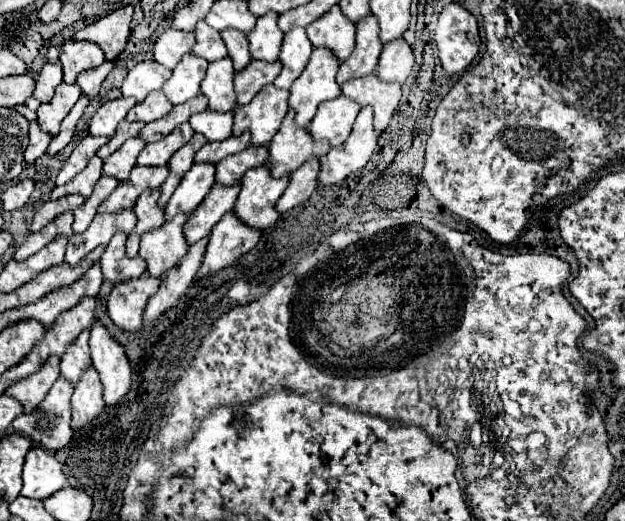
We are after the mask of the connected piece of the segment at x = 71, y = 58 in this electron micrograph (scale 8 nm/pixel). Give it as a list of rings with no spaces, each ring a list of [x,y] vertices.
[[[67,41],[61,47],[59,61],[61,61],[61,67],[63,67],[63,81],[75,83],[77,75],[83,69],[99,67],[105,61],[105,55],[103,55],[101,47],[95,47],[95,43]]]

